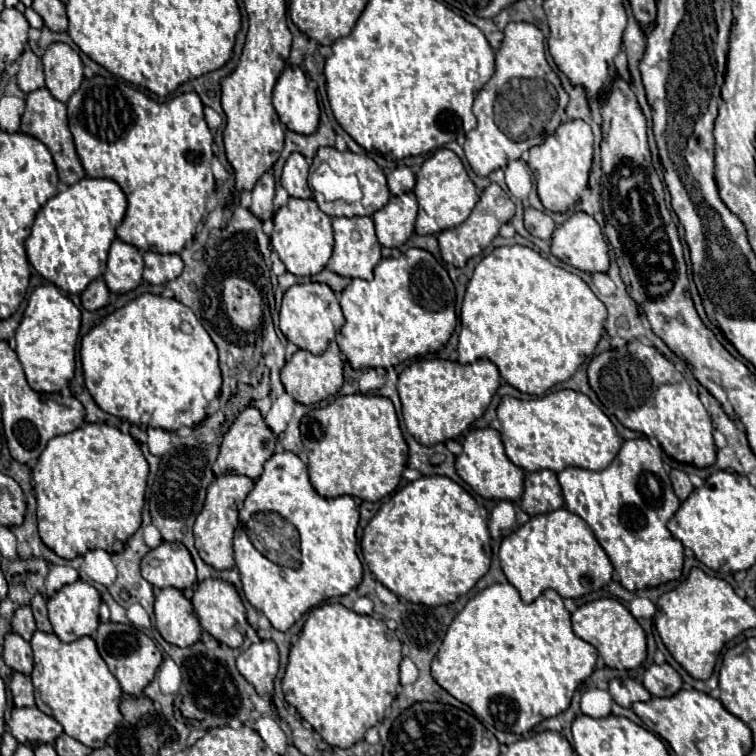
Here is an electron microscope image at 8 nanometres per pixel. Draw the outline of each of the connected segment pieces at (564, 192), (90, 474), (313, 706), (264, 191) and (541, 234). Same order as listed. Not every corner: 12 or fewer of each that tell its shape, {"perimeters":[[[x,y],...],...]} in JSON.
{"perimeters":[[[568,120],[530,148],[544,208],[570,210],[588,186],[590,126]],[[108,424],[32,468],[42,542],[64,560],[142,522],[148,462]],[[342,604],[310,610],[282,692],[338,748],[382,722],[402,644]],[[262,174],[252,190],[250,210],[260,220],[272,212],[274,174]],[[534,208],[524,210],[524,226],[532,236],[552,240],[556,224]]]}

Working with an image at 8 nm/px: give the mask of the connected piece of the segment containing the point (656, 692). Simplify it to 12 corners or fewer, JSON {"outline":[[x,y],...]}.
{"outline":[[652,664],[644,688],[656,698],[672,698],[682,678],[670,664]]}

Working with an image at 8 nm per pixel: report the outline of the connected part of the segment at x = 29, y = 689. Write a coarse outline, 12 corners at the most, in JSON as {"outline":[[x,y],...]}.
{"outline":[[14,672],[10,692],[16,706],[34,706],[30,676]]}

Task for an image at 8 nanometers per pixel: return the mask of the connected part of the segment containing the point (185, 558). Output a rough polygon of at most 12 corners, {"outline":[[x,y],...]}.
{"outline":[[180,542],[142,558],[142,576],[158,588],[186,590],[196,566]]}

